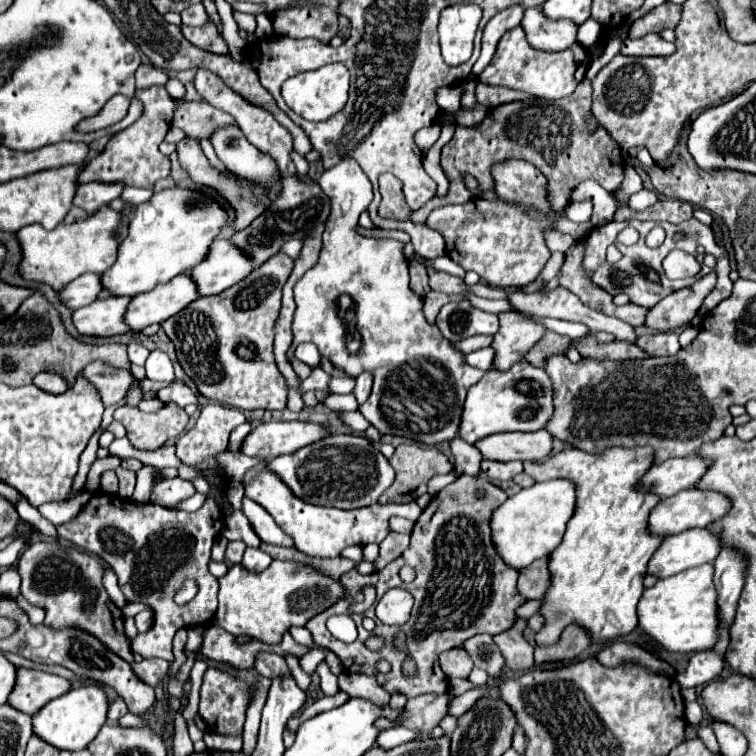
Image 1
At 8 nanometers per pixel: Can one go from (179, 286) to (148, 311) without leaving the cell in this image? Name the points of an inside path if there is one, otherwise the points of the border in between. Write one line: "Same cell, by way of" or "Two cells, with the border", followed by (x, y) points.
Same cell, by way of (163, 298)

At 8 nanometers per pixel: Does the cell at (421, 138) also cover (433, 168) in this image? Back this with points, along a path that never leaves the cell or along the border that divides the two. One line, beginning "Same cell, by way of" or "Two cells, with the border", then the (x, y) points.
Two cells, with the border (424, 153), (435, 144), (436, 137), (441, 135), (441, 126)

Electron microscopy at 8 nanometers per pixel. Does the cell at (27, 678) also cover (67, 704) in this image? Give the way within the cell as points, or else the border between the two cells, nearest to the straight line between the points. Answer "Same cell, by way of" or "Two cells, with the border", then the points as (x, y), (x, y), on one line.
Two cells, with the border (33, 716), (37, 715), (38, 711), (41, 711), (42, 707), (45, 707), (50, 701), (71, 691), (75, 684)

